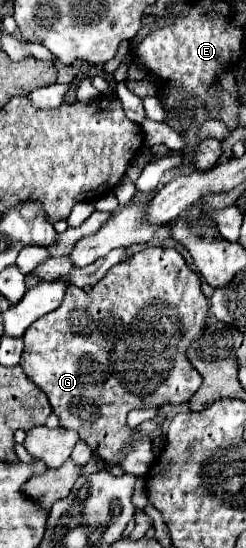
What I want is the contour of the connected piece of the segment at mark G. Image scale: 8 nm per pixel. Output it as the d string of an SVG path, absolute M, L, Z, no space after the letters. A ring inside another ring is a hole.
M145 247L135 253L133 259L111 267L105 279L89 293L69 285L63 303L55 311L37 319L25 331L21 367L25 375L47 395L53 413L59 417L59 425L77 431L99 459L111 461L133 437L133 431L127 427L129 411L181 405L199 389L201 375L191 367L185 351L201 335L207 311L209 301L201 291L201 279L187 267L181 253L173 247ZM123 335L133 335L131 353L123 353L125 357L131 355L131 359L121 359L117 353Z

